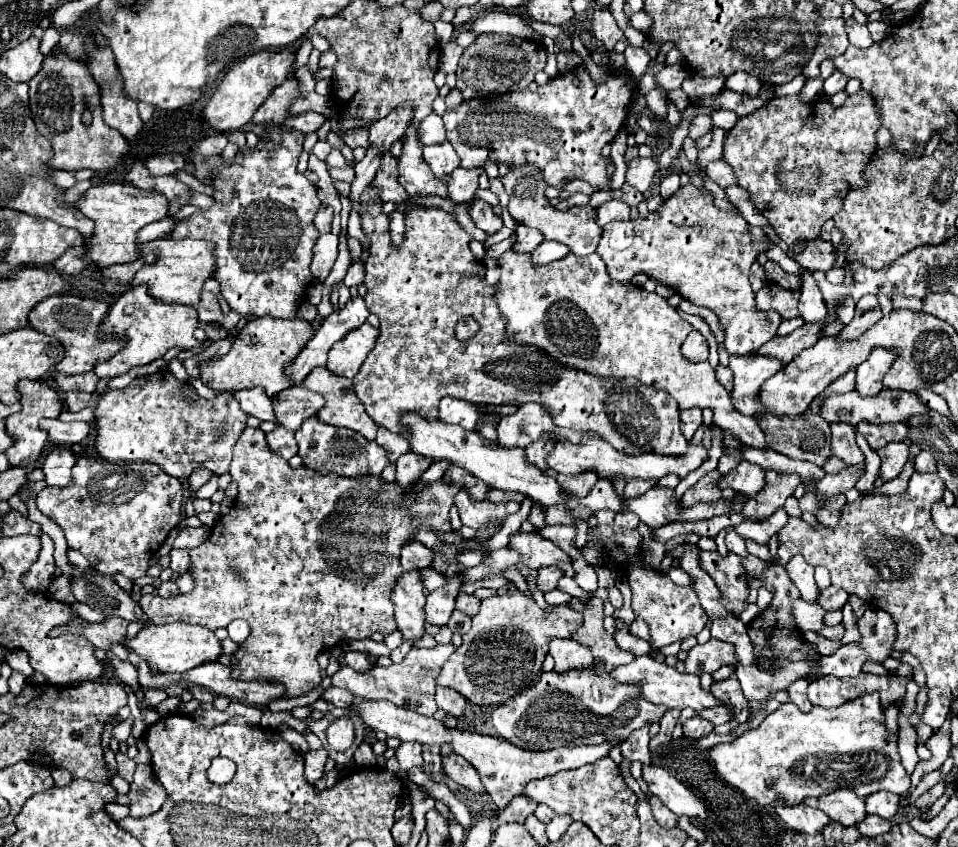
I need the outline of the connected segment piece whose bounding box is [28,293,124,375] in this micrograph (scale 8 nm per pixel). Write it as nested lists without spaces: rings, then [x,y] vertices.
[[[54,295],[44,301],[40,301],[34,311],[28,313],[28,323],[32,329],[60,339],[64,345],[66,357],[56,365],[56,371],[64,375],[76,375],[76,373],[86,373],[92,371],[98,359],[110,359],[124,343],[120,339],[102,339],[98,335],[98,325],[102,317],[108,313],[110,305],[106,301],[98,299],[84,299],[76,295]]]

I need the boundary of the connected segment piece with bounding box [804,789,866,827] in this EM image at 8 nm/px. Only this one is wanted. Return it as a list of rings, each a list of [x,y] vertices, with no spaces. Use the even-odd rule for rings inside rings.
[[[836,789],[828,795],[808,797],[804,799],[804,805],[824,811],[828,817],[832,817],[832,821],[840,821],[846,827],[856,825],[866,817],[864,799],[858,797],[852,789]]]

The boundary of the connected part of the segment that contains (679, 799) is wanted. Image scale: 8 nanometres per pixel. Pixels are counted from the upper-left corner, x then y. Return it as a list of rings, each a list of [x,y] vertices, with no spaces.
[[[642,765],[642,779],[648,783],[650,791],[662,799],[662,803],[676,815],[704,817],[708,819],[706,807],[702,801],[680,783],[668,769],[656,765]]]

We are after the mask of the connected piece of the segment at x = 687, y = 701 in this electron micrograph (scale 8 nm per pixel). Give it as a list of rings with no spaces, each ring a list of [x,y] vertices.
[[[640,655],[640,657],[634,657],[634,661],[630,665],[616,667],[612,671],[612,679],[620,681],[620,683],[636,683],[640,687],[640,693],[644,695],[644,699],[648,699],[652,703],[662,703],[670,709],[692,707],[694,711],[700,711],[704,707],[720,705],[720,701],[716,701],[710,693],[704,693],[700,689],[700,677],[698,675],[678,673],[674,667],[668,667],[666,663],[656,661],[652,655]]]

